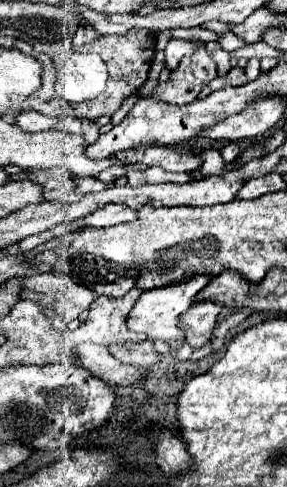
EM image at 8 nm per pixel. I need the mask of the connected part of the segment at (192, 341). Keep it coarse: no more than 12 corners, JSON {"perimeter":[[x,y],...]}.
{"perimeter":[[198,303],[180,315],[184,341],[200,349],[210,341],[220,311]]}

